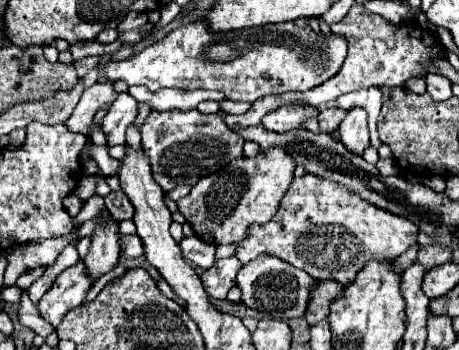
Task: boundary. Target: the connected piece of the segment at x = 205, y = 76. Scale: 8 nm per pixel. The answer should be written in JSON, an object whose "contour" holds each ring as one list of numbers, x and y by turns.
{"contour":[[193,22,169,32,165,38,153,42,141,52,133,54,127,60,113,60,101,66,101,76,111,82,125,82,127,86,145,86,151,92,161,88,179,88,179,90,219,90,233,102,255,102,267,94,281,92,303,92,323,84,327,78,339,72,343,58,347,54,347,44,339,36,315,34,313,30,303,30,293,22,279,22,257,26,249,30,233,30,233,32,209,32,203,22]]}

